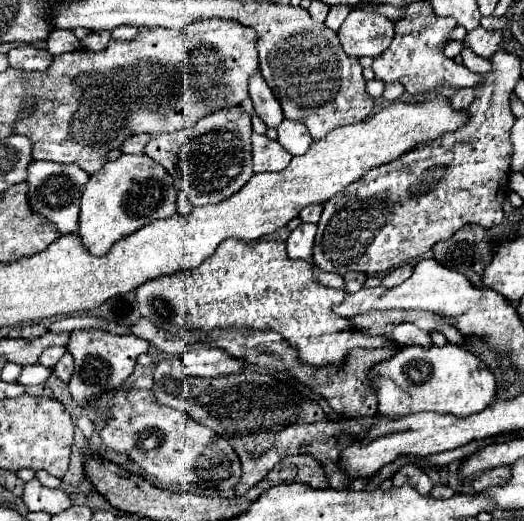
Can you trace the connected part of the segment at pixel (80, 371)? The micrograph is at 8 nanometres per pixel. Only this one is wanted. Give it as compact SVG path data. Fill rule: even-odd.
M99 329L71 331L69 341L67 341L67 351L75 359L75 373L71 375L71 381L69 381L69 391L73 399L83 401L97 393L121 387L125 379L133 373L137 357L141 353L147 353L147 349L149 349L149 343L135 335L111 335Z

